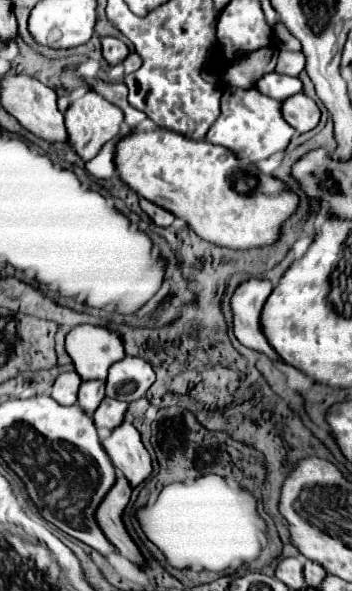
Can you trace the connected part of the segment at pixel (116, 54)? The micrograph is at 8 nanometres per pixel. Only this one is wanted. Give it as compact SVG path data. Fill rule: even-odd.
M101 37L101 45L103 45L103 57L109 65L117 65L129 55L127 45L117 37Z

